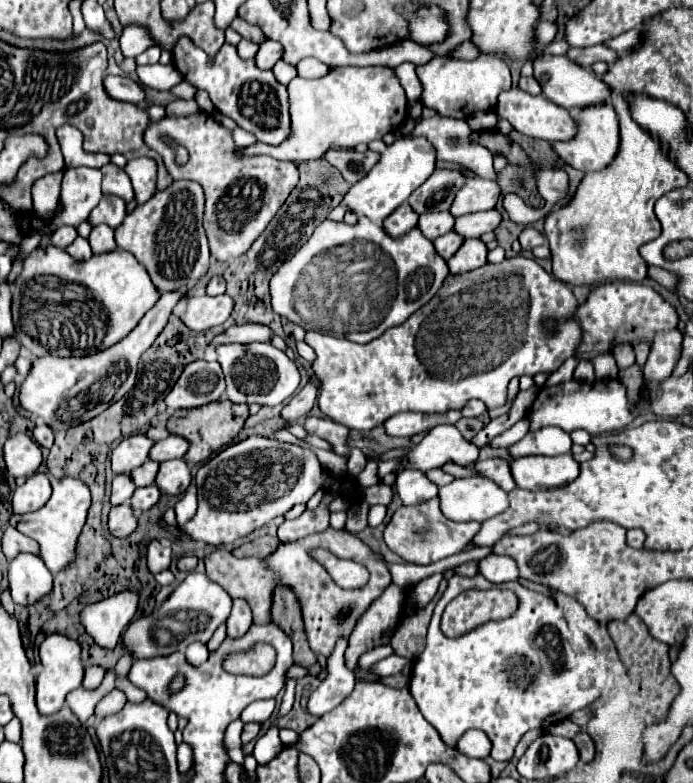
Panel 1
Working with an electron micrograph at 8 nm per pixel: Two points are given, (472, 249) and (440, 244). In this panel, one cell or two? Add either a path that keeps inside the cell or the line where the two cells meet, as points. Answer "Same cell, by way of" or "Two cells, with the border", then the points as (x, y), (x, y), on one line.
Two cells, with the border (446, 261), (449, 261), (451, 259), (451, 256), (454, 256), (455, 252), (459, 251), (459, 248), (463, 245), (464, 239)

